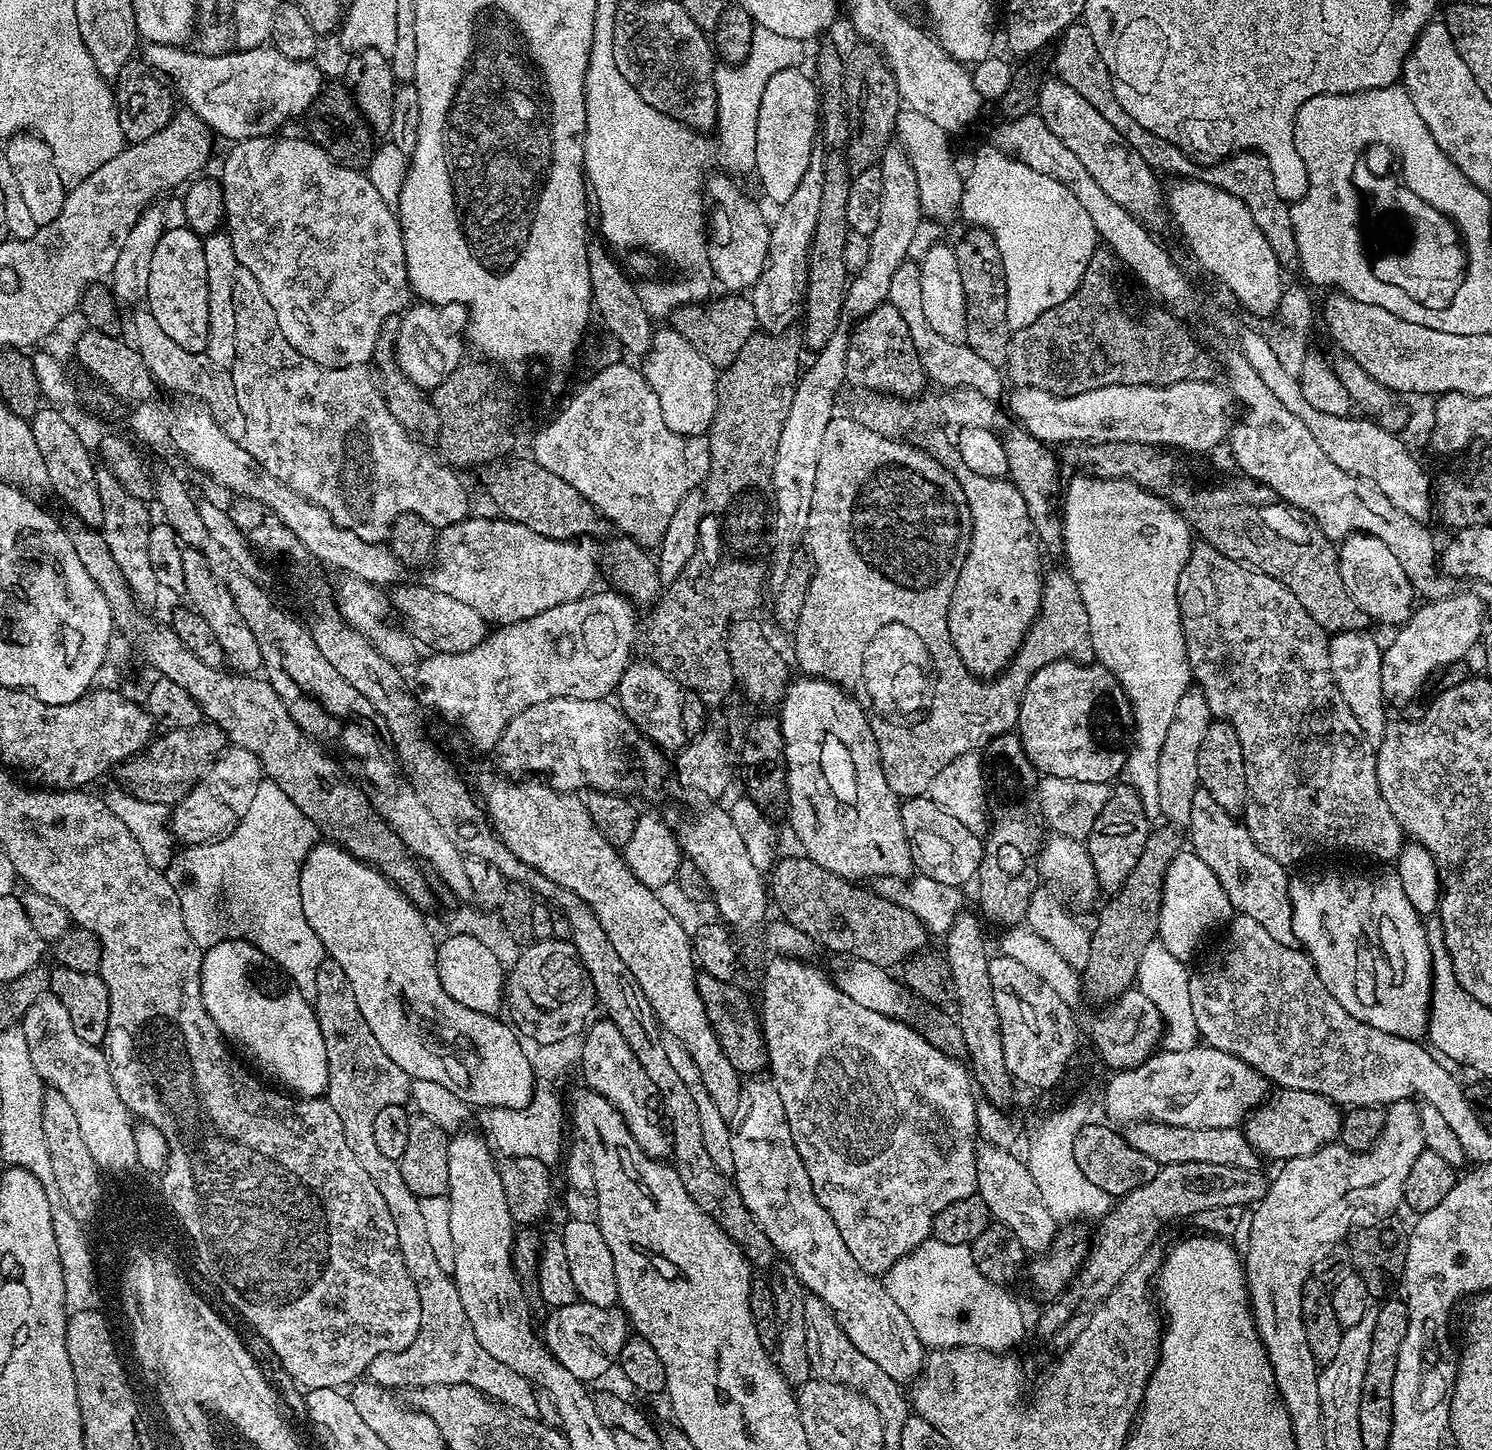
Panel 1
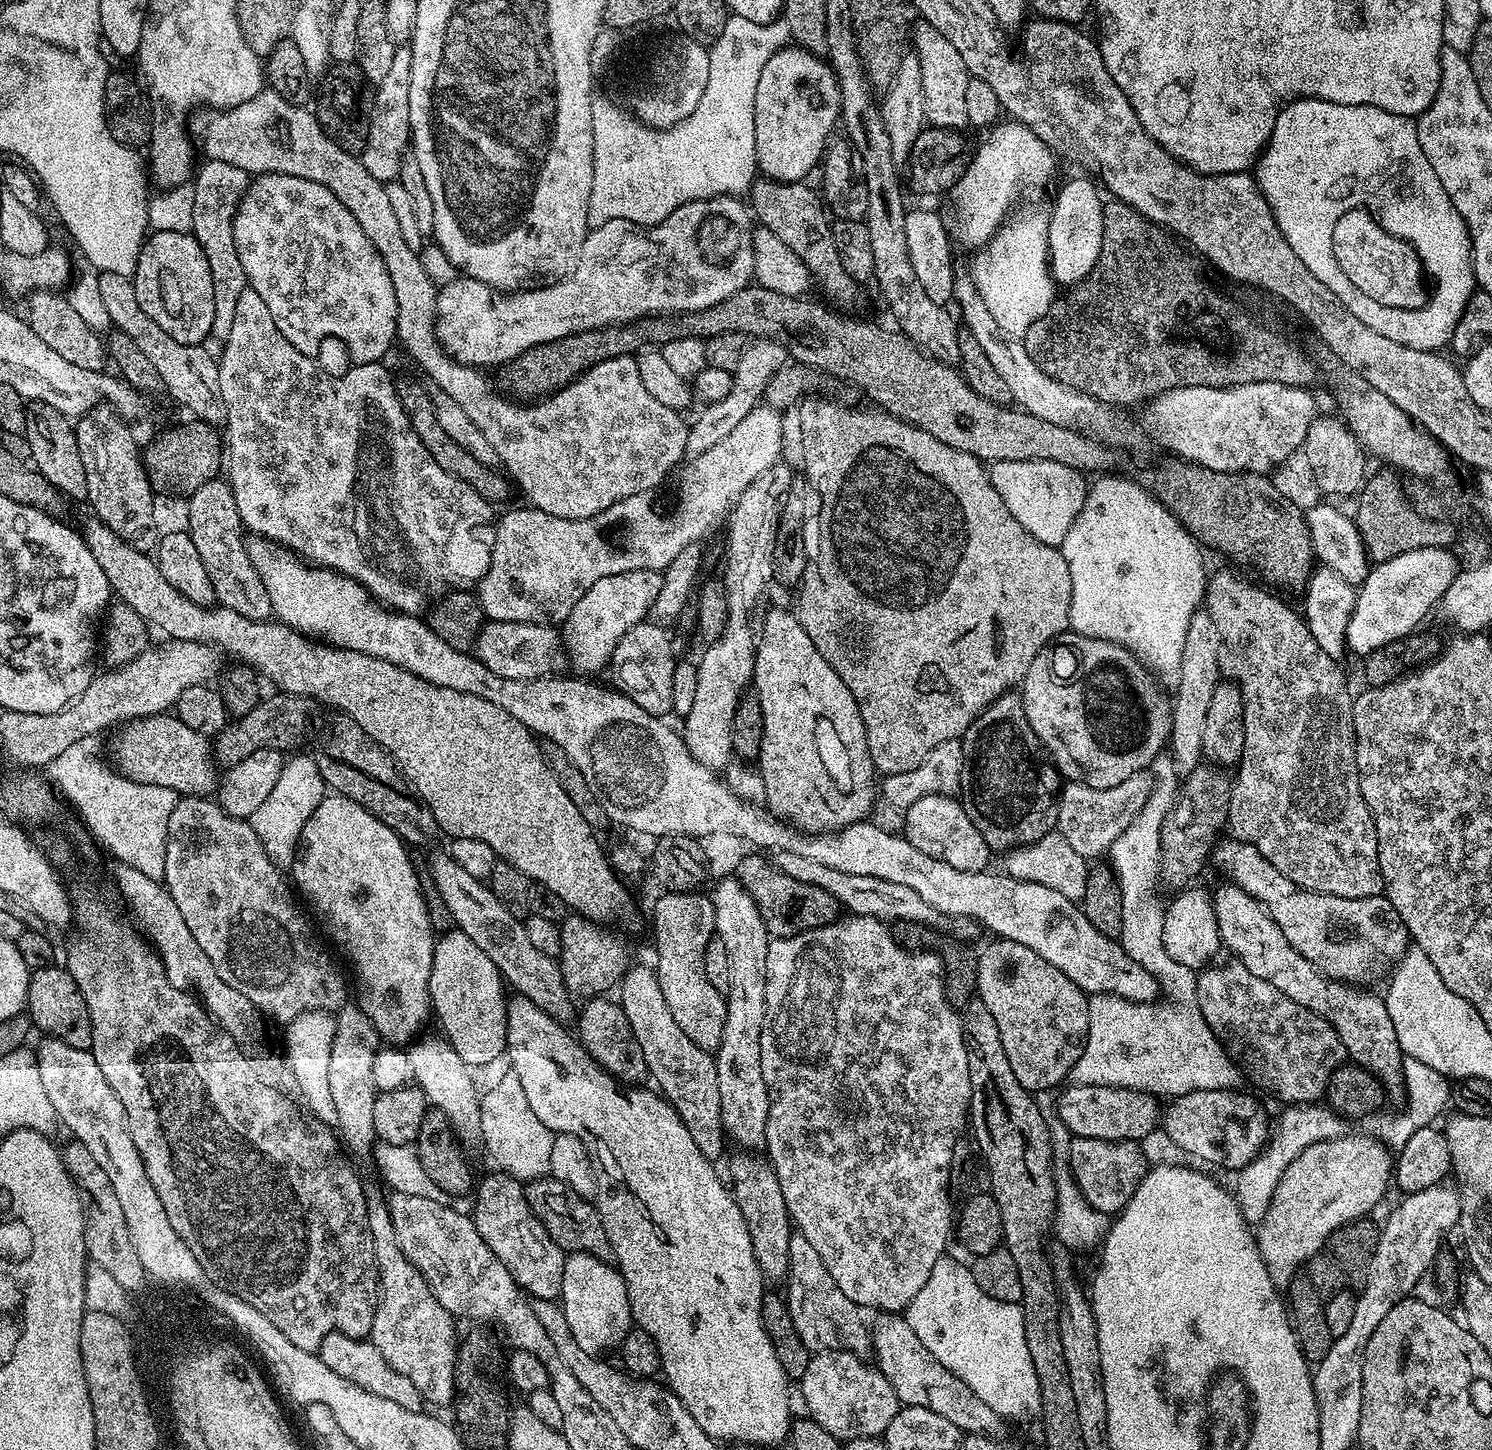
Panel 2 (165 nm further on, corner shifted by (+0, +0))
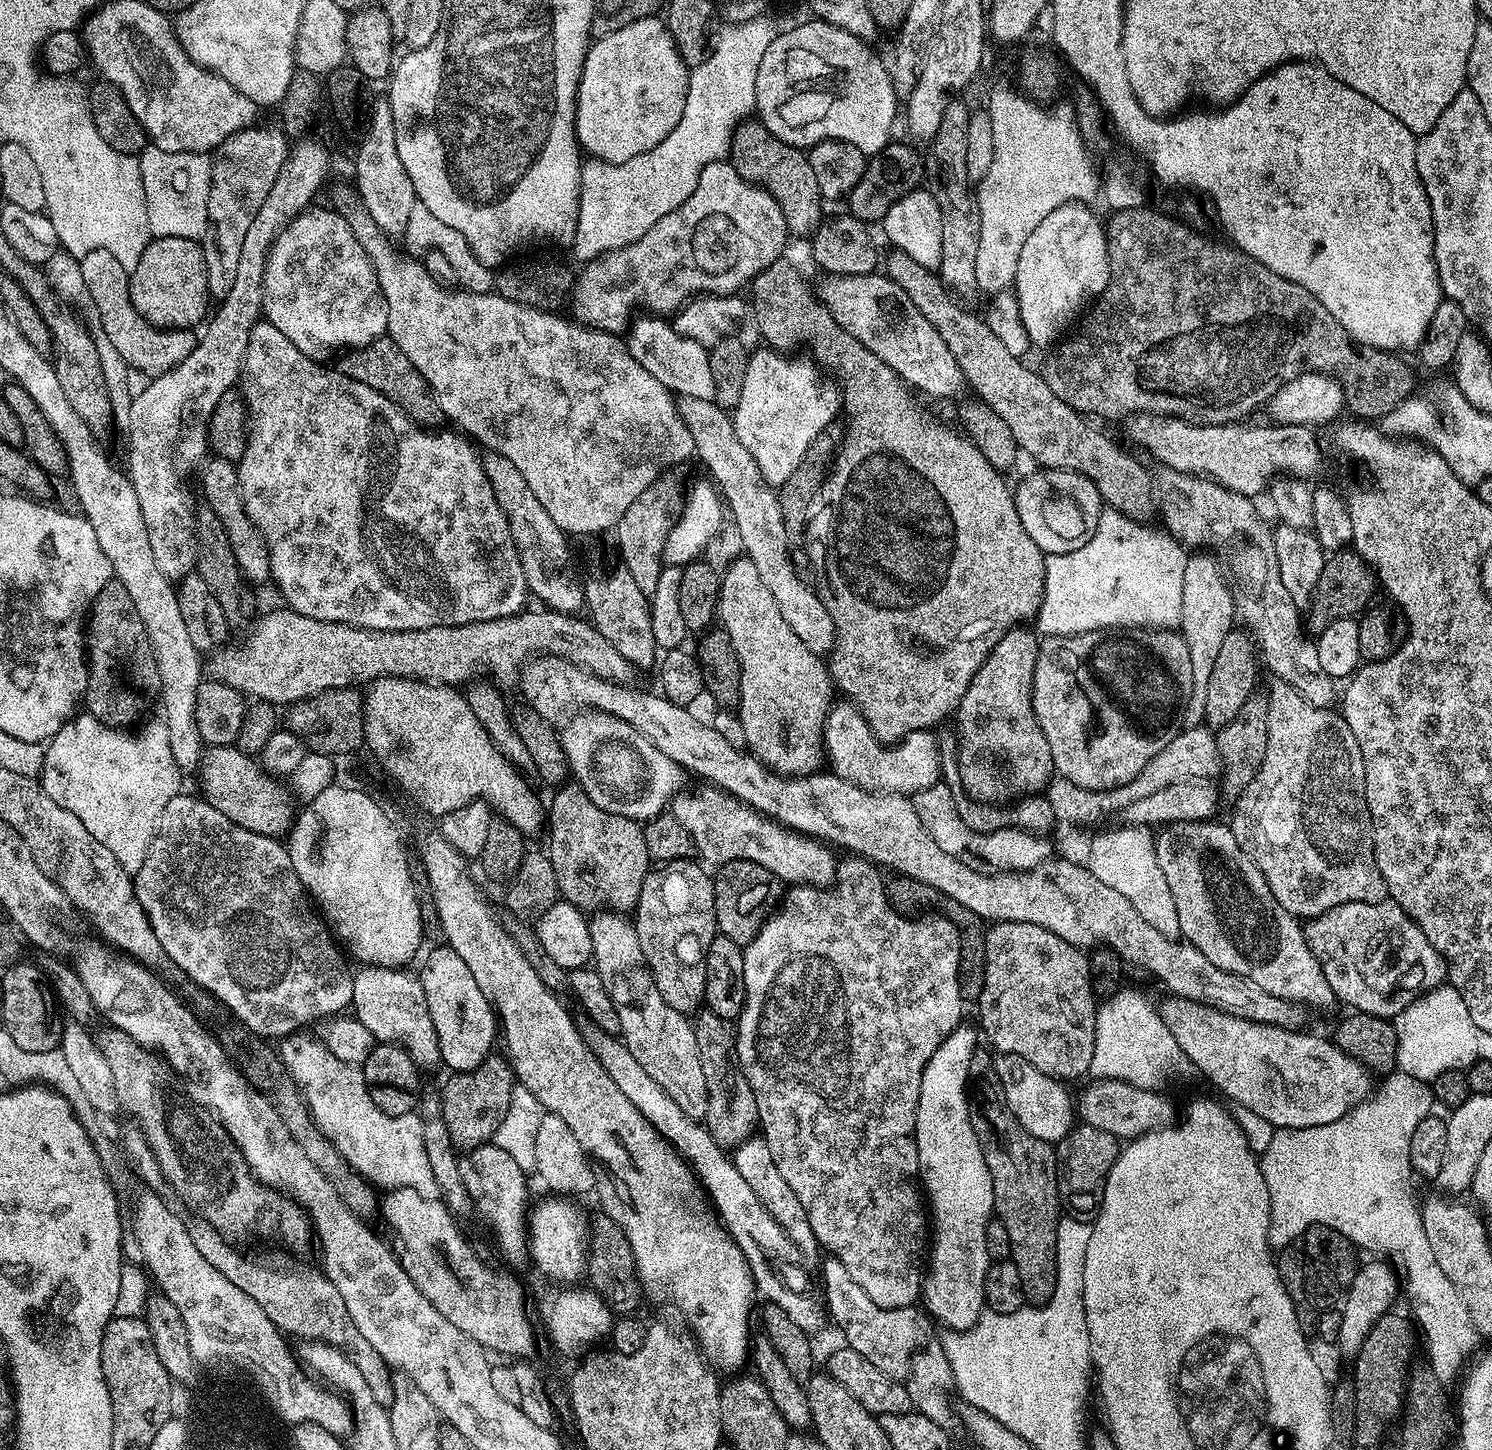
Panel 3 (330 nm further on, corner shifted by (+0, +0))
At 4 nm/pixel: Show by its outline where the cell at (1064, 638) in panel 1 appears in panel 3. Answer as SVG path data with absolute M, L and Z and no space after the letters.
M781 258L770 266L766 266L764 270L758 273L750 281L750 289L752 288L752 300L750 296L750 316L756 319L756 328L760 331L760 336L765 345L775 348L777 351L788 354L796 348L799 344L805 344L806 347L812 348L811 355L815 357L821 365L829 364L834 371L840 375L838 379L838 387L842 393L842 412L846 417L848 415L848 429L845 430L844 438L839 441L838 451L835 453L834 463L831 465L830 471L824 478L823 483L820 486L818 493L819 503L824 503L824 509L821 512L818 510L811 513L811 519L807 525L806 531L806 549L808 556L812 562L812 569L815 572L814 587L816 593L820 596L822 606L826 606L826 610L830 610L830 618L834 618L834 626L836 627L836 646L830 653L830 675L832 677L832 683L837 689L840 688L845 697L851 700L856 708L862 714L865 724L870 726L870 730L880 739L884 744L894 744L904 739L909 732L923 732L934 728L934 724L939 720L944 719L950 712L955 713L960 706L960 700L966 694L966 690L970 686L970 682L974 678L974 674L978 674L978 670L982 666L982 662L986 662L986 658L990 654L990 650L994 650L994 646L1004 637L1005 632L1010 628L1015 628L1021 622L1028 622L1028 619L1035 617L1040 610L1040 599L1044 597L1044 562L1046 559L1045 553L1040 551L1039 546L1034 542L1034 538L1030 538L1030 534L1026 534L1026 526L1022 526L1022 522L1018 518L1018 510L1016 509L1016 498L1011 487L1007 488L1004 485L1004 480L1001 473L994 467L990 466L990 462L986 462L986 458L982 458L982 454L972 445L971 440L967 435L961 434L959 431L951 432L944 424L939 424L936 420L931 420L922 409L916 405L917 397L913 395L907 384L901 380L900 375L894 370L890 370L890 366L886 366L882 362L882 358L878 358L878 354L874 354L870 350L866 350L866 346L862 346L862 342L858 342L858 338L854 338L850 334L846 334L846 330L842 330L842 326L838 326L838 322L834 322L834 318L830 314L830 310L826 310L826 306L821 304L817 293L810 285L804 281L804 276L795 268L794 265L788 261L788 258Z

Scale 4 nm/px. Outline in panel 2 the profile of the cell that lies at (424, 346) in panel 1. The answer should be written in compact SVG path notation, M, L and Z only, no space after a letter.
M711 196L708 200L686 202L667 220L651 226L631 224L622 218L602 222L602 226L591 229L586 242L582 242L580 261L571 276L537 287L540 288L537 292L517 290L505 294L466 275L439 285L436 337L446 354L459 364L492 370L495 364L503 366L534 346L579 332L611 328L614 324L632 324L644 316L670 316L674 312L697 312L718 306L718 302L726 302L730 294L738 294L738 290L753 283L753 231L754 216L749 205L735 196Z

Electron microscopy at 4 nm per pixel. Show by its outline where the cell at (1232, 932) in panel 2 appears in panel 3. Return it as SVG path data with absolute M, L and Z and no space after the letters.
M1180 820L1177 824L1161 827L1155 833L1158 866L1170 885L1170 895L1174 898L1174 907L1178 909L1180 936L1202 950L1214 966L1235 976L1244 976L1278 998L1310 1008L1334 1007L1336 1000L1338 1004L1337 989L1330 986L1324 967L1312 953L1301 923L1284 909L1278 898L1274 898L1262 870L1258 870L1242 846L1238 846L1238 838L1234 838L1231 827L1227 823L1216 823Z

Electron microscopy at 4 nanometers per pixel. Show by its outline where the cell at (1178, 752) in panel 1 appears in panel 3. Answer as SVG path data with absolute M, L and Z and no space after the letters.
M1207 551L1197 552L1200 552L1197 556L1189 555L1186 562L1186 574L1182 574L1182 614L1178 625L1178 631L1184 637L1186 646L1190 650L1192 693L1184 718L1192 726L1204 724L1206 686L1210 682L1210 670L1214 670L1214 662L1218 658L1222 641L1234 627L1232 619L1237 619L1238 616L1236 602L1232 598L1232 590L1221 561Z

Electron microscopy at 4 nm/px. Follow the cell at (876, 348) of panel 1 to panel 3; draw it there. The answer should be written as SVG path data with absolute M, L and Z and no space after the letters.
M748 118L732 131L730 162L734 170L742 174L742 178L752 184L759 184L772 195L778 206L782 206L782 218L786 218L786 226L793 237L811 237L822 219L822 197L818 182L814 182L814 170L810 170L807 151L784 144L774 138L774 134L770 134L764 124Z

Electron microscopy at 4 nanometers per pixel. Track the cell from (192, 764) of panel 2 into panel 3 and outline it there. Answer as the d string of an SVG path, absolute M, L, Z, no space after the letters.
M217 744L201 755L199 776L204 801L214 806L218 814L226 814L230 822L263 836L284 838L291 832L298 816L298 808L292 805L294 793L283 779L267 772L259 759L247 756L231 744Z

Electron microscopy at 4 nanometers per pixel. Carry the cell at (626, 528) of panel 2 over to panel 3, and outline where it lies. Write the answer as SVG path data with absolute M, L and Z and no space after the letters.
M760 346L757 352L755 349L748 358L738 406L730 412L742 446L750 450L754 462L758 462L758 470L762 470L762 478L773 486L786 482L810 442L829 431L828 423L842 412L839 387L820 376L821 369L815 359L803 360L796 355L800 354L785 354L771 346Z

